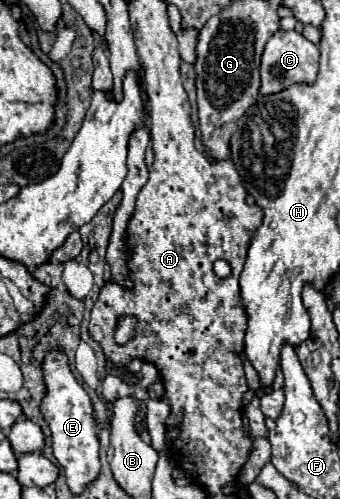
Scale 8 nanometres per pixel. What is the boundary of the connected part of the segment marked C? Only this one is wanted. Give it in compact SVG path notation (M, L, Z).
M276 31L270 41L264 47L262 53L262 67L260 67L260 75L262 75L262 87L260 93L262 95L272 95L278 93L282 89L288 89L294 83L312 83L316 79L318 73L318 47L314 43L310 43L308 39L304 39L302 33L298 31Z

